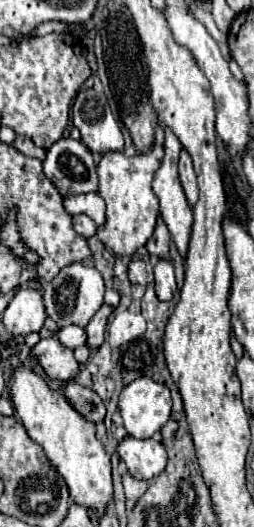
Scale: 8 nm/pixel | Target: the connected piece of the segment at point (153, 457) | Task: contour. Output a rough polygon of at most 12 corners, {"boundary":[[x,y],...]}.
{"boundary":[[126,436],[116,452],[130,476],[152,482],[166,450],[152,438]]}

